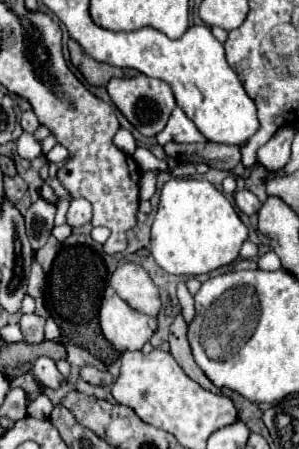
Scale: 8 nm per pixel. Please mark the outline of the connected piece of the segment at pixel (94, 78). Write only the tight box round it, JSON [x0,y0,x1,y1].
[69,40,123,86]

